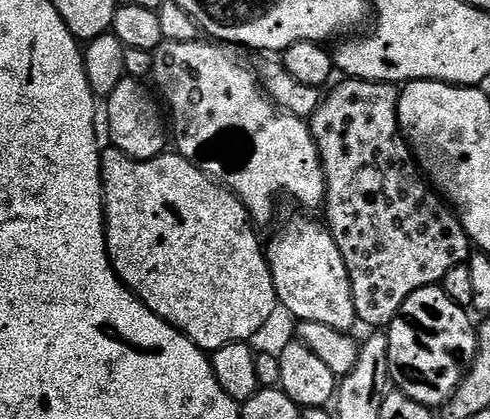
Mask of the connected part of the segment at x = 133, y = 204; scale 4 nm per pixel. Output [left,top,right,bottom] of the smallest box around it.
[101,145,279,353]

